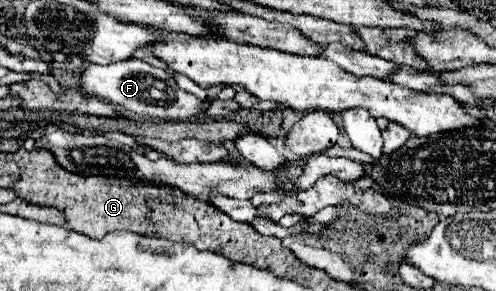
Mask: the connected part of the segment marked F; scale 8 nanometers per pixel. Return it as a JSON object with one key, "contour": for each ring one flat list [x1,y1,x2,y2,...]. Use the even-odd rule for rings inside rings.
{"contour":[[126,59,110,65,90,65,80,75,82,91,98,97,110,105,116,105,122,113,138,115,138,117,154,117,160,121,188,121,208,107,208,101,200,101,194,95,182,91,174,77,170,77,164,69,156,69,138,59]]}

